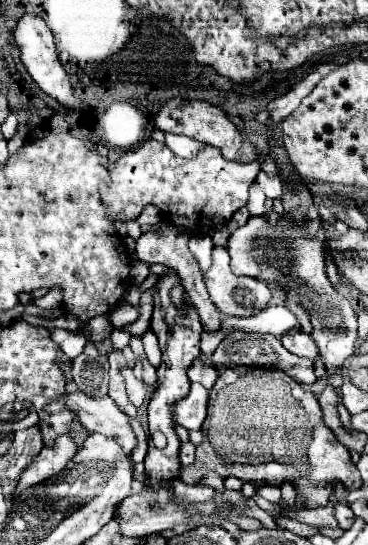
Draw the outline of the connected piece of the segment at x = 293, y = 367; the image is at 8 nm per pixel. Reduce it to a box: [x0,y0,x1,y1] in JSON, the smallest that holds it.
[210,333,316,383]

